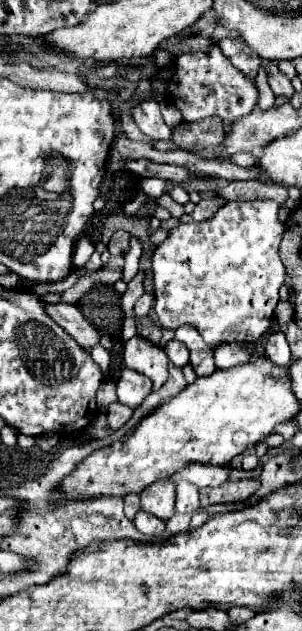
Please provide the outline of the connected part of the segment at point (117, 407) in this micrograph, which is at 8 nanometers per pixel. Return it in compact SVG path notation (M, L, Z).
M112 402L112 404L108 406L108 426L110 426L112 430L118 430L120 426L124 426L124 424L130 420L132 412L134 412L134 410L128 408L126 404Z

